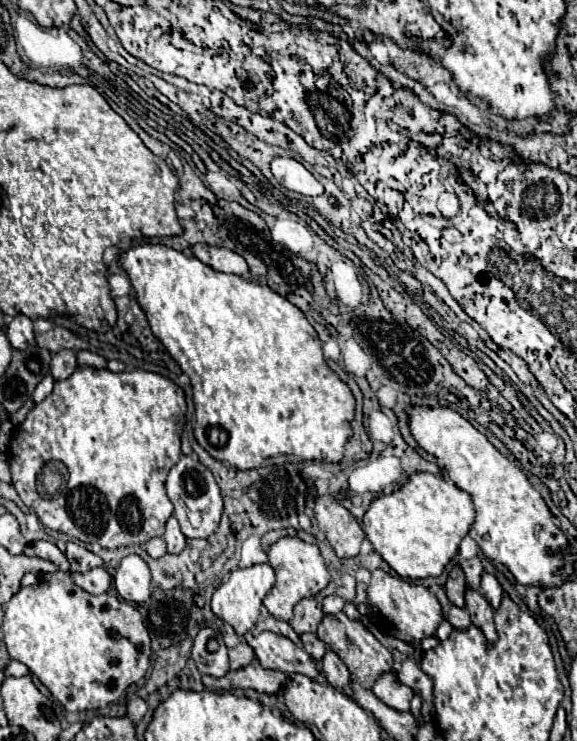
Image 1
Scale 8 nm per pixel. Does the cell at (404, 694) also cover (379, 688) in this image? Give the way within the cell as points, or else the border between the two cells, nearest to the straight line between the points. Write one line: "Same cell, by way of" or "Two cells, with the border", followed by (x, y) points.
Same cell, by way of (397, 693)

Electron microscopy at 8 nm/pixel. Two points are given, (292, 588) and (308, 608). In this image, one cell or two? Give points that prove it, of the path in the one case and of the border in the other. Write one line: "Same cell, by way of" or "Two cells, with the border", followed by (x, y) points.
Two cells, with the border (289, 622), (293, 618), (294, 606), (298, 602), (300, 602), (300, 600), (303, 600), (304, 598), (316, 597)

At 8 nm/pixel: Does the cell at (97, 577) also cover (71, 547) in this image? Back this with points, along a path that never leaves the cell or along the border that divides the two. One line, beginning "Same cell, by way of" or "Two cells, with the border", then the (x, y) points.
Two cells, with the border (73, 571), (75, 573), (86, 573), (92, 570), (92, 568), (105, 566)

